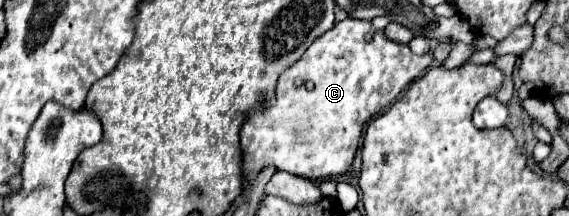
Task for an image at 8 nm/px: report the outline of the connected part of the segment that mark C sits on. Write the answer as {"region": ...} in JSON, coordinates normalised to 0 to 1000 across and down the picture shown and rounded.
{"region":[[[605,83],[591,102],[583,139],[566,157],[548,194],[548,213],[534,241],[534,259],[503,315],[485,380],[485,454],[464,500],[464,481],[450,481],[432,519],[432,560],[422,602],[425,685],[425,824],[429,880],[450,833],[460,778],[482,759],[485,787],[520,806],[541,833],[594,815],[615,787],[629,657],[636,630],[640,565],[661,519],[685,491],[714,389],[742,352],[759,296],[759,250],[731,259],[717,204],[699,204],[675,167],[671,139],[654,139],[654,102]]]}

